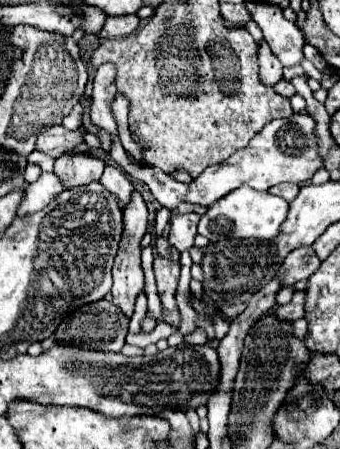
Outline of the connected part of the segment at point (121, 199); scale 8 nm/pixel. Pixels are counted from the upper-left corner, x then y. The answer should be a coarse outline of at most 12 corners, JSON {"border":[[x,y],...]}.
{"border":[[107,166],[99,182],[129,206],[133,184],[117,166]]}

